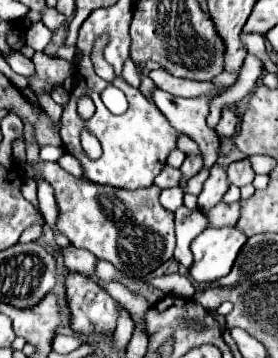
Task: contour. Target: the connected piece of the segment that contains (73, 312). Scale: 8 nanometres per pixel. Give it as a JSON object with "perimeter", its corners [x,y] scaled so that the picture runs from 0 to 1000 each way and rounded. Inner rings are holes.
{"perimeter":[[[237,760],[237,838],[252,866],[252,916],[281,933],[367,933],[381,944],[417,922],[432,849],[324,771]]]}

